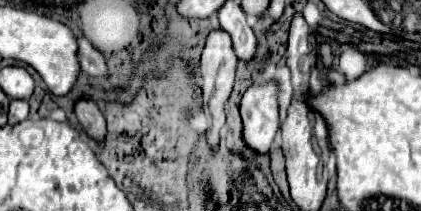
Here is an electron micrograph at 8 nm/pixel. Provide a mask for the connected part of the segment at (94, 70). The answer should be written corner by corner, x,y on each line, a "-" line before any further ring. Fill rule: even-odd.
77,38
79,42
79,64
81,70
87,72
89,76
101,76
107,74
107,66
105,66
105,58
91,46
91,42
87,42
87,38

